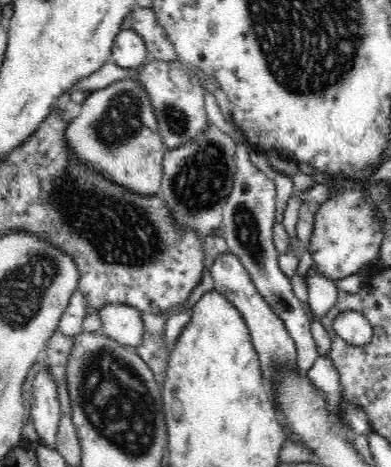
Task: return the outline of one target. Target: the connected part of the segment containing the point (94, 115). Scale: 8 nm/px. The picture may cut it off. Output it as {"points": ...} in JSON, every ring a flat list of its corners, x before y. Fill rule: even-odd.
{"points":[[138,75,137,77,130,76,116,80,103,88,91,91,90,95,79,105,77,115,70,119,66,132,67,144,69,144,70,149,72,149,74,156,81,159,81,161,85,161,87,165,93,165,93,167,97,167,99,171,103,171,103,173,107,175,107,179,111,179,111,181,115,181,115,183,119,183,119,185,125,185,127,189,131,189,131,191,135,191,135,193,141,193,141,195,156,195,160,191,163,175,162,161,167,148,165,144,163,144,163,139,159,134,158,121,153,111,150,97,143,87,143,84,138,80]]}

